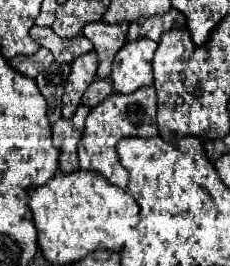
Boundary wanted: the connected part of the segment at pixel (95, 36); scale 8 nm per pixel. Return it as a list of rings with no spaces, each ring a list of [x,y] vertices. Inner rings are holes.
[[[91,21],[83,27],[83,35],[95,45],[95,51],[99,55],[99,69],[97,77],[109,77],[111,73],[111,63],[115,53],[125,45],[123,37],[123,23],[105,23],[105,21]]]

